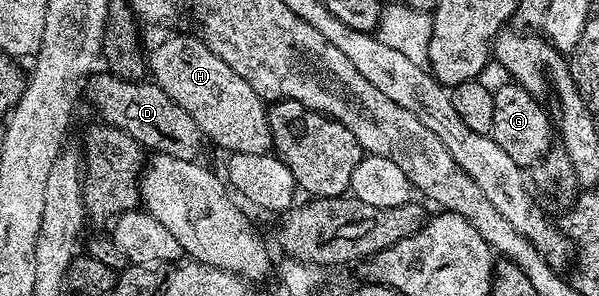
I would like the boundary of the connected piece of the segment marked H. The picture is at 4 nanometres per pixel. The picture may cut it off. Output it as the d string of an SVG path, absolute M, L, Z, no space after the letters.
M172 36L169 40L161 39L156 49L150 52L150 76L165 94L187 114L201 133L208 136L228 154L264 154L273 151L272 131L268 125L268 108L260 95L233 68L226 66L218 54L214 54L203 39L192 36Z

